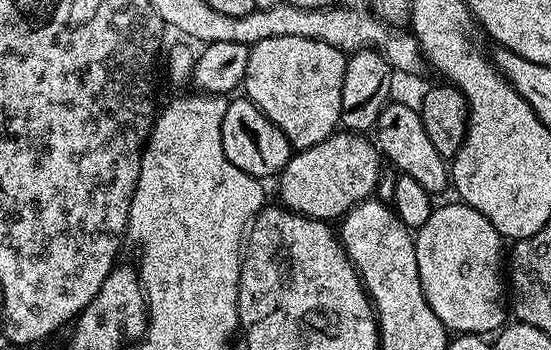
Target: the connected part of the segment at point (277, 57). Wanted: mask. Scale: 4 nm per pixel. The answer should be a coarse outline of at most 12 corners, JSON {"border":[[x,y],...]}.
{"border":[[320,40],[250,45],[241,88],[292,149],[340,127],[347,56]]}

